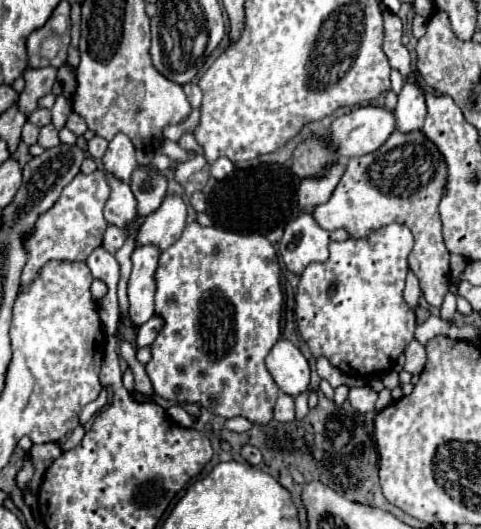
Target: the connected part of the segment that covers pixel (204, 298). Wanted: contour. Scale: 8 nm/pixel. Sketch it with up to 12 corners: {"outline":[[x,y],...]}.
{"outline":[[188,223],[160,255],[154,393],[272,419],[280,265]]}

